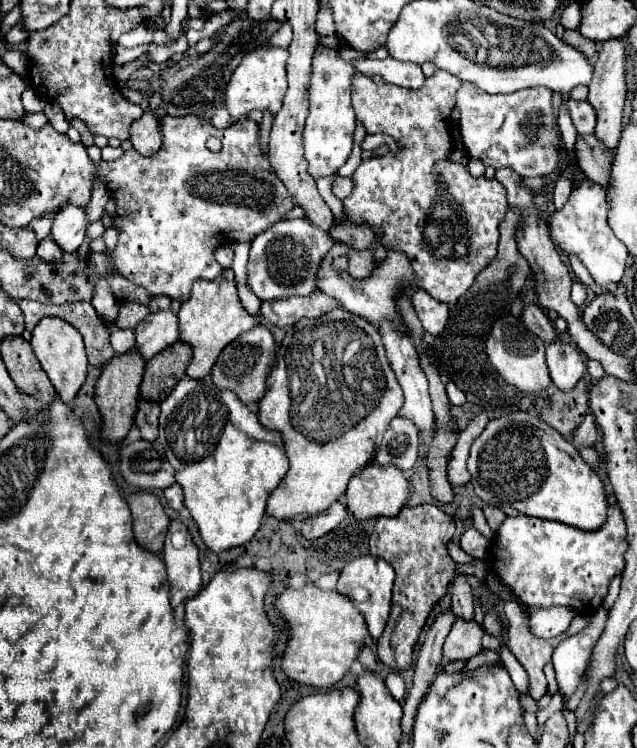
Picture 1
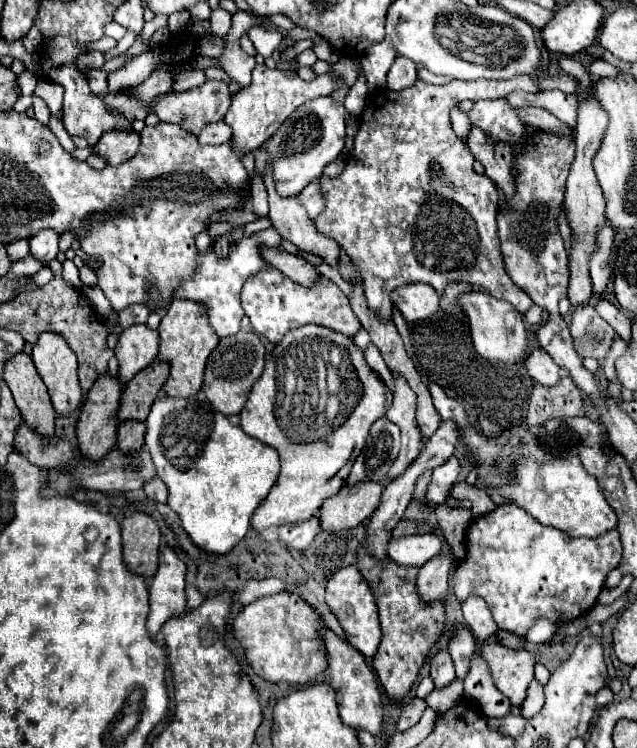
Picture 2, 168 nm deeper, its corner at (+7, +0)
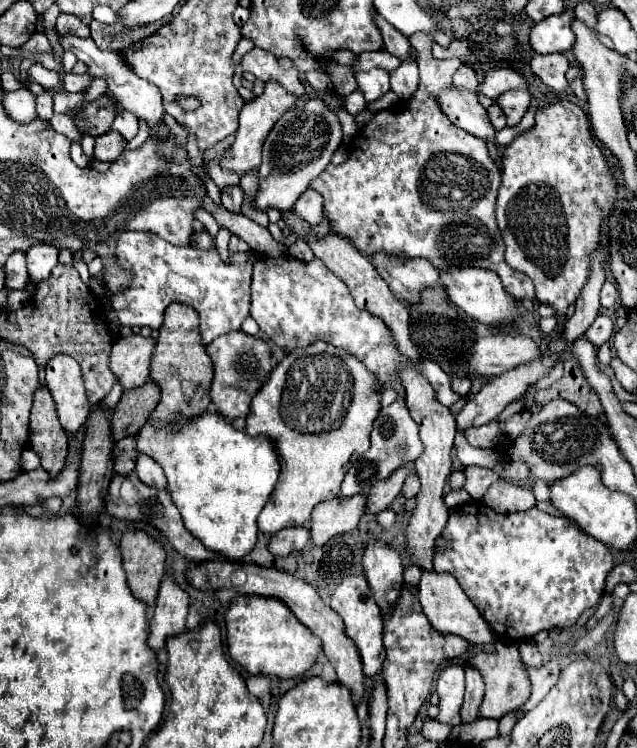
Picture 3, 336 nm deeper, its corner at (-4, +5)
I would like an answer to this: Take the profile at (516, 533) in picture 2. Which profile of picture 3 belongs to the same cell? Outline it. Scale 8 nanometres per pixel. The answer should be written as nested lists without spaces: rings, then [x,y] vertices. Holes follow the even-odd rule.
[[[471,501],[451,509],[449,513],[449,523],[443,531],[449,545],[447,551],[435,549],[433,569],[447,571],[459,581],[467,597],[475,603],[501,641],[519,643],[531,639],[539,631],[551,631],[555,627],[569,629],[585,609],[595,607],[601,599],[607,573],[615,567],[615,557],[607,545],[581,531],[567,517],[549,515],[535,507],[521,513],[499,515],[485,507],[483,501]]]

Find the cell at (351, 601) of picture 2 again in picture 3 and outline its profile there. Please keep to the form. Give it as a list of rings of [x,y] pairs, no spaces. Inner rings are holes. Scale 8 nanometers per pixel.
[[[365,573],[349,575],[345,577],[333,591],[331,595],[331,607],[341,615],[347,635],[353,637],[355,645],[359,647],[361,659],[363,659],[363,673],[367,677],[373,677],[377,671],[381,671],[381,665],[385,661],[385,645],[383,645],[383,619],[381,619],[381,609],[373,599],[371,587],[367,585]]]

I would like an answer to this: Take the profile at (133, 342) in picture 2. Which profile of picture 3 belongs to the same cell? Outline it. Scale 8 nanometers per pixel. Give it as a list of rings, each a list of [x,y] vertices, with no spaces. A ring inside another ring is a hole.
[[[133,333],[119,337],[111,349],[111,371],[125,389],[141,387],[149,379],[151,357],[155,353],[155,339]]]

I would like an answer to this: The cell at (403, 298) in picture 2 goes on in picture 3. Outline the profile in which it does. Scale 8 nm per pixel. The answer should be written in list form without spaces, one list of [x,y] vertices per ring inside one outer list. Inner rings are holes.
[[[375,255],[373,259],[375,269],[379,275],[387,281],[391,293],[409,305],[415,305],[421,301],[421,291],[431,289],[441,281],[439,271],[423,259],[407,259],[399,261],[397,257],[387,257],[387,255]]]

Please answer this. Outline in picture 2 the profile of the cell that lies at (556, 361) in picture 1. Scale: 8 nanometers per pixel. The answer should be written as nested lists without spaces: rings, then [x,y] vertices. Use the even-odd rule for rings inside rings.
[[[542,348],[530,350],[526,354],[526,358],[522,360],[522,366],[536,382],[540,382],[544,386],[554,386],[560,378],[560,366],[556,366],[556,362],[550,358],[550,354]]]

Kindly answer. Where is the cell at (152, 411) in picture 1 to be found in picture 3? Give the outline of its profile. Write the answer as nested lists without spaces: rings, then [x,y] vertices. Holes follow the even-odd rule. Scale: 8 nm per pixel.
[[[125,437],[123,441],[117,441],[113,449],[115,473],[121,473],[121,475],[131,473],[135,469],[135,457],[137,457],[135,437]]]

